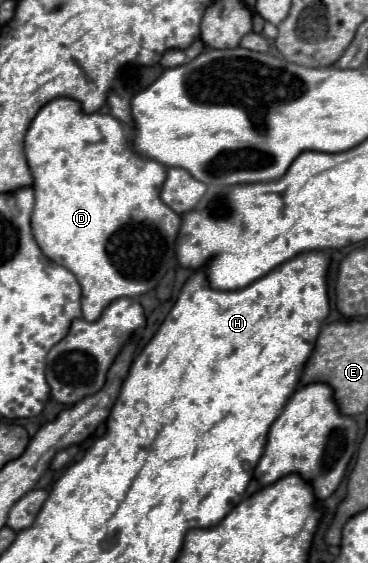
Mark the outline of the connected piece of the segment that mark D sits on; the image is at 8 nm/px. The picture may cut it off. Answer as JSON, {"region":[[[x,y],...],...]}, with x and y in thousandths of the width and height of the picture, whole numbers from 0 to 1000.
{"region":[[[152,174],[141,181],[130,181],[87,213],[71,245],[65,245],[65,263],[71,263],[71,284],[92,316],[92,373],[87,373],[87,416],[92,426],[103,430],[109,444],[120,455],[130,455],[141,465],[185,476],[217,501],[223,508],[223,558],[228,568],[266,568],[272,554],[315,529],[359,529],[375,522],[397,522],[402,515],[413,515],[429,497],[451,487],[457,472],[473,465],[473,433],[478,433],[478,419],[489,409],[489,384],[478,377],[467,377],[440,355],[435,355],[435,334],[451,320],[451,295],[424,288],[424,284],[402,284],[391,277],[380,277],[375,270],[364,270],[359,263],[359,231],[332,220],[326,213],[315,213],[299,202],[228,202],[217,185],[207,178],[190,174]]]}

